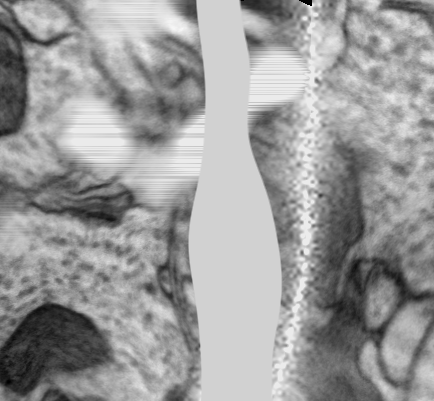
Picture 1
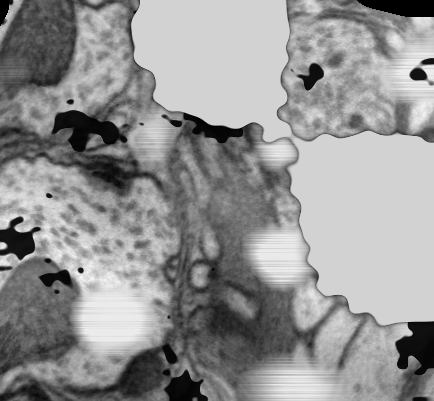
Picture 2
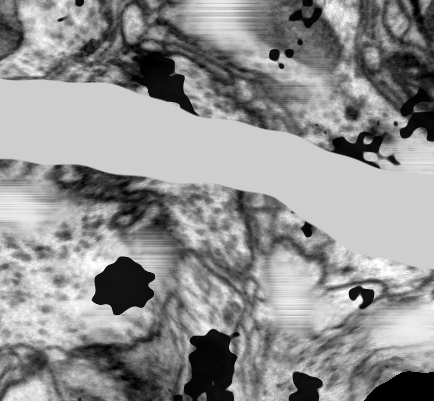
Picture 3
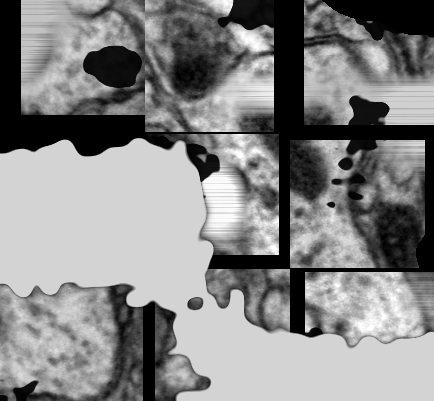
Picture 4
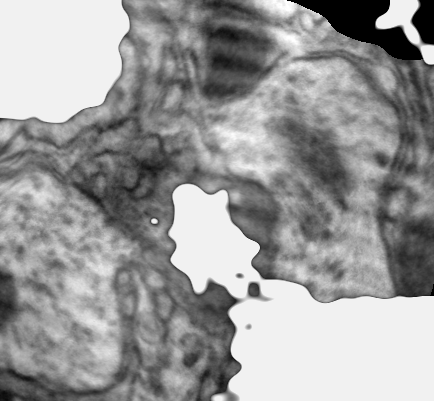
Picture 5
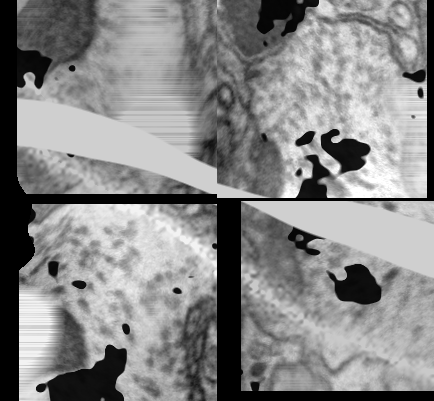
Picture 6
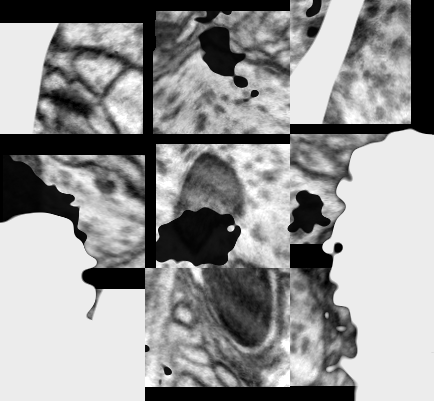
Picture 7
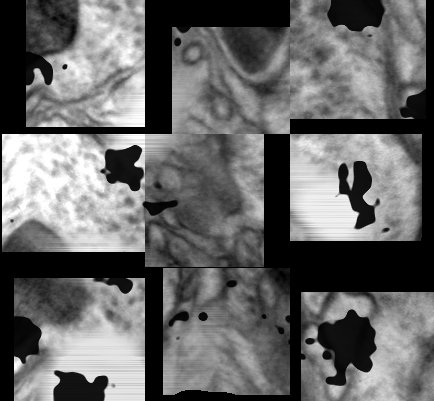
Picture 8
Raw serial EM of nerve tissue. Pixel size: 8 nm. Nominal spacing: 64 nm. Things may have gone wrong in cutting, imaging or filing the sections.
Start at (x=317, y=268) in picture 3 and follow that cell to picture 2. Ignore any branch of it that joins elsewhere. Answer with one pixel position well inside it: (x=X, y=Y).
(x=310, y=302)

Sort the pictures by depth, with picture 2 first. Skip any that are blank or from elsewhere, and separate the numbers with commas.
2, 1, 8, 7, 6, 5, 4, 3

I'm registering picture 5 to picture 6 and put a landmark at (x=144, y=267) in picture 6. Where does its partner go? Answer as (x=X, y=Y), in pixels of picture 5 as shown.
(x=76, y=236)

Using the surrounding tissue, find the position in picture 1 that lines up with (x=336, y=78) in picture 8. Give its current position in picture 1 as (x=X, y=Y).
(x=433, y=106)

